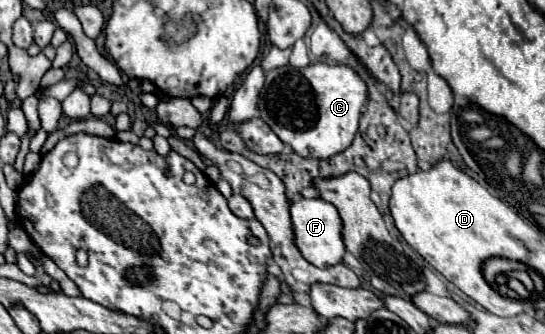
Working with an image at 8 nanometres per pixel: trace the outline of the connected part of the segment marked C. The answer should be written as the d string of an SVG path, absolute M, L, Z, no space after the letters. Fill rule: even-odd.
M315 63L305 69L285 65L267 73L259 99L259 117L301 157L329 159L353 143L367 99L365 81L349 65Z

